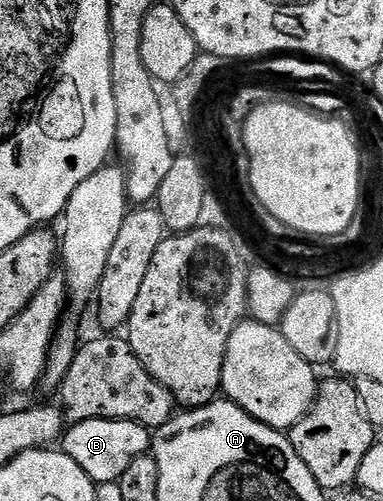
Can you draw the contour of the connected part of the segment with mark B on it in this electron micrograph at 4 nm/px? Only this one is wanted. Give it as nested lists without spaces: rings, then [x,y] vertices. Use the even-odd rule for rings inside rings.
[[[84,420],[75,422],[63,433],[60,439],[60,449],[63,454],[72,456],[84,472],[96,484],[103,482],[117,482],[124,476],[128,464],[136,460],[136,456],[147,453],[152,446],[152,434],[145,426],[138,422],[125,422],[124,420]]]

